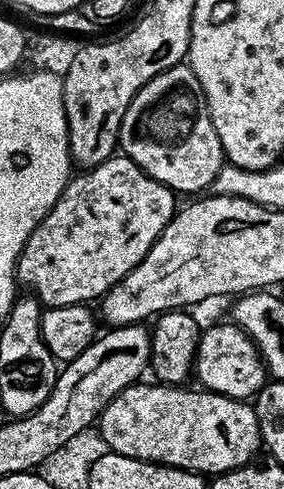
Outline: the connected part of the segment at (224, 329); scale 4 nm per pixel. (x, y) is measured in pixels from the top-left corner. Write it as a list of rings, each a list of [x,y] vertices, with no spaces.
[[[234,322],[204,327],[195,346],[194,379],[199,379],[204,389],[228,396],[234,400],[250,401],[268,383],[267,367],[259,355],[259,347],[248,338]]]

